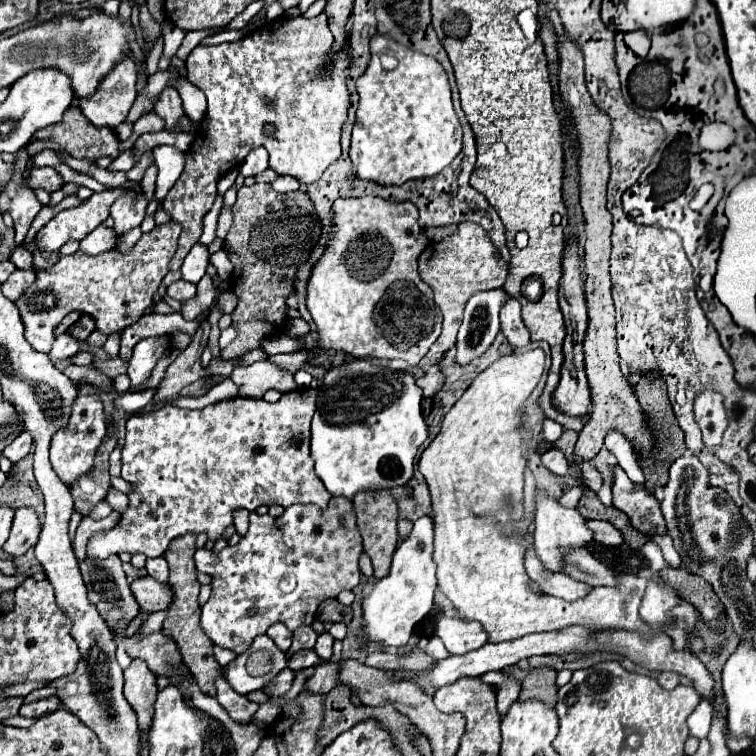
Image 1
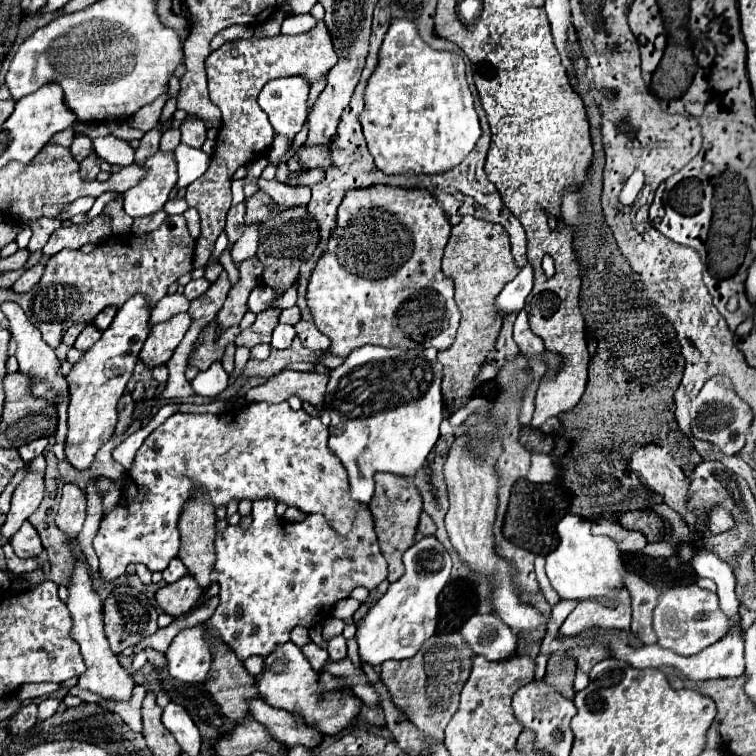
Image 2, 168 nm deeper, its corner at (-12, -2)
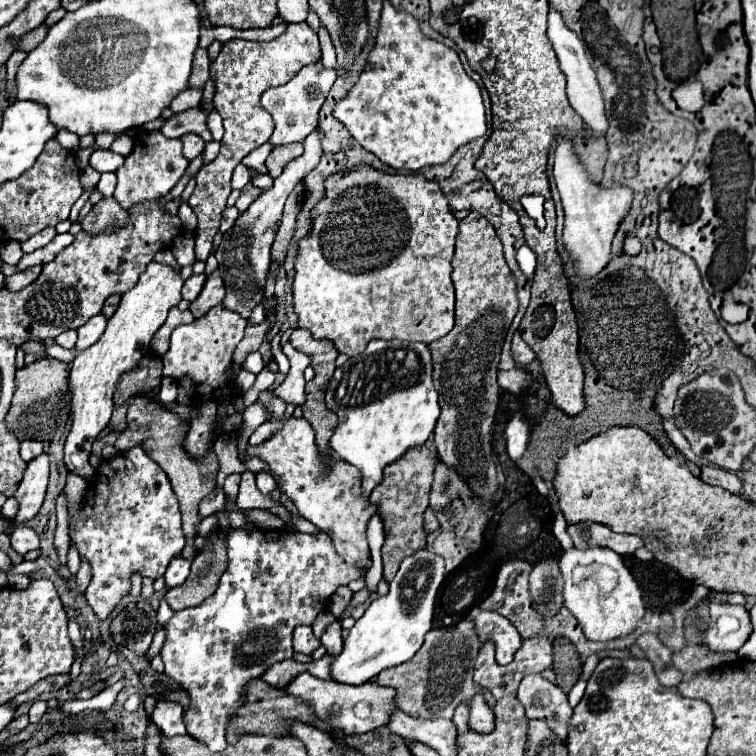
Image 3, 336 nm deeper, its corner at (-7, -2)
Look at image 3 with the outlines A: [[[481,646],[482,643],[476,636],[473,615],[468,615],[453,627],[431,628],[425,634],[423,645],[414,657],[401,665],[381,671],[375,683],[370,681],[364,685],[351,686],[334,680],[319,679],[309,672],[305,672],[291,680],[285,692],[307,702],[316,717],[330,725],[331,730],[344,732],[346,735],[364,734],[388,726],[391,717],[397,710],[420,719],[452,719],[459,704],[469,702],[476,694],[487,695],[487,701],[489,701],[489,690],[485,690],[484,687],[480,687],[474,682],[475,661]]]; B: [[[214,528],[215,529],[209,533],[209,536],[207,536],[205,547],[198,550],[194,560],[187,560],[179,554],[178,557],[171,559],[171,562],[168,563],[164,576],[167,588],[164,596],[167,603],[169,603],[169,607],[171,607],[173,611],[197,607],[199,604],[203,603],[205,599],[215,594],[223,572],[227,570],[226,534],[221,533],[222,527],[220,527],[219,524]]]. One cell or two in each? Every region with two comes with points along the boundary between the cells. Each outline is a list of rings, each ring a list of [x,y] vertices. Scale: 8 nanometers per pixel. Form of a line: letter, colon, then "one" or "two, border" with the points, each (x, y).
A: two, border (375, 682), (383, 686), (390, 686), (394, 690), (396, 693), (395, 704), (398, 709)
B: two, border (191, 561), (189, 574), (184, 581), (167, 589)

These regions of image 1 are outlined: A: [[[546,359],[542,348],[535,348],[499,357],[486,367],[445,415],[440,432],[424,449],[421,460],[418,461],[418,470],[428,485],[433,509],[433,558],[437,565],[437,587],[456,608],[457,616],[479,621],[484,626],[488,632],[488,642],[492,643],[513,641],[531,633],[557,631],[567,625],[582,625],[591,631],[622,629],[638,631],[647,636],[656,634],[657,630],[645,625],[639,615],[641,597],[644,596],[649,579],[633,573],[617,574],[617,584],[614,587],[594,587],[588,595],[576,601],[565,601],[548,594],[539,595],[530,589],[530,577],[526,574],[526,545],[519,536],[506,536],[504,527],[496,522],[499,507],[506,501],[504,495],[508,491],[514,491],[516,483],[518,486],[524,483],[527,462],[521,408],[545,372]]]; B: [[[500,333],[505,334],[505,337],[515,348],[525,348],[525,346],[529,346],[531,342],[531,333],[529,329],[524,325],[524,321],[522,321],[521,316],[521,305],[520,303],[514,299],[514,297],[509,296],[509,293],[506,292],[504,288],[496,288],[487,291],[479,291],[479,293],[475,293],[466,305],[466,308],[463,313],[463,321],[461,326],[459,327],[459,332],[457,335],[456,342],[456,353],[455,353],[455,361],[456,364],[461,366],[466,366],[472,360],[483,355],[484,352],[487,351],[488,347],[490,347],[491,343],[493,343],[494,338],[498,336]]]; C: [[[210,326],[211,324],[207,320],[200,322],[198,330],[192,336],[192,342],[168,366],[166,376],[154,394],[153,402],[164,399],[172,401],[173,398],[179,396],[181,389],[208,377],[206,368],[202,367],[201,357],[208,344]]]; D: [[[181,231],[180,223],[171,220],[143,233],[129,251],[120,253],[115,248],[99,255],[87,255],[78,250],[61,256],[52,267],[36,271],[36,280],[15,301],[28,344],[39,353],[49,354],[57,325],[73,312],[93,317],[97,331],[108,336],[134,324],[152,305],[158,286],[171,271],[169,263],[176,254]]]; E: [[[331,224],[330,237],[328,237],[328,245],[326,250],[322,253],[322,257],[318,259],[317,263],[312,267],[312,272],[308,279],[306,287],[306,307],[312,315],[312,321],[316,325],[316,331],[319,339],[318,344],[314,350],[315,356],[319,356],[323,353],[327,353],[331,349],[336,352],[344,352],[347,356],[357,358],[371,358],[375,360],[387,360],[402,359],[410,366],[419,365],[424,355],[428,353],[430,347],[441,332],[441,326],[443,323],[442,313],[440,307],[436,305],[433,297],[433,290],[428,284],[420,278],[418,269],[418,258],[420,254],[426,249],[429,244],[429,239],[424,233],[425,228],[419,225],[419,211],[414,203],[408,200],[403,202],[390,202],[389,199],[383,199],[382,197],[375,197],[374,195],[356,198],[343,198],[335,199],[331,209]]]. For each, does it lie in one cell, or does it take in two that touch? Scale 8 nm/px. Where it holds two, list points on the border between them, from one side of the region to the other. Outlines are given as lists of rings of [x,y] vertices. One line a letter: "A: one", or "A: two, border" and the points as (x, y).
A: one
B: two, border (509, 296), (498, 314), (501, 332)
C: one
D: one
E: one

